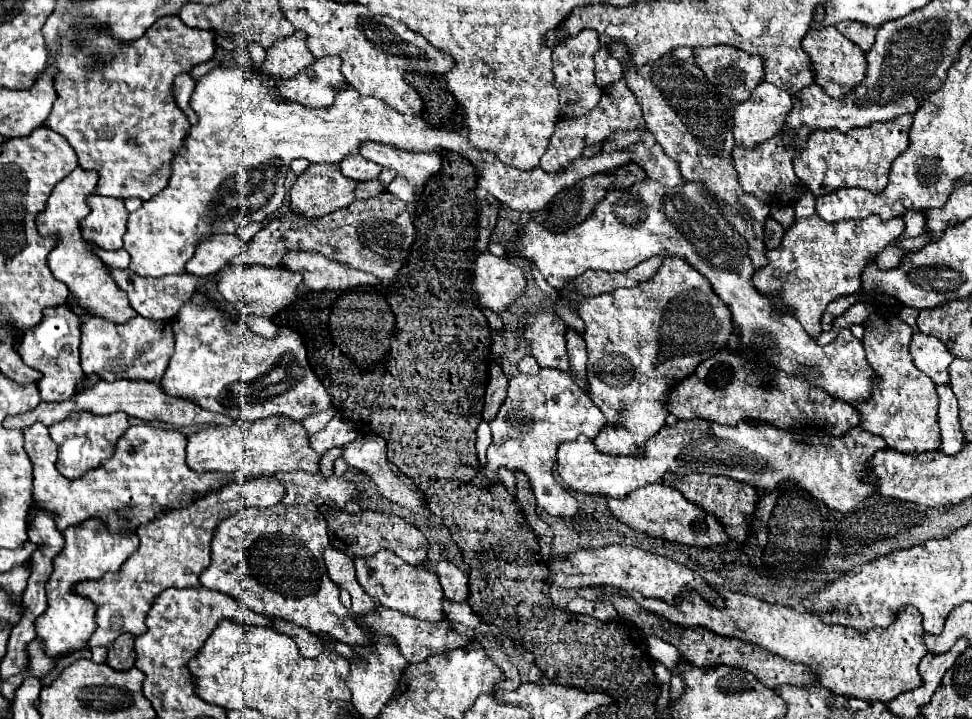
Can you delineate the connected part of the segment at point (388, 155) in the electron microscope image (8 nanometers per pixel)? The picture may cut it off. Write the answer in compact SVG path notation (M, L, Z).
M362 142L360 156L384 168L394 168L398 176L408 178L416 186L420 186L424 178L432 178L432 174L442 166L438 152L410 152L380 142Z

